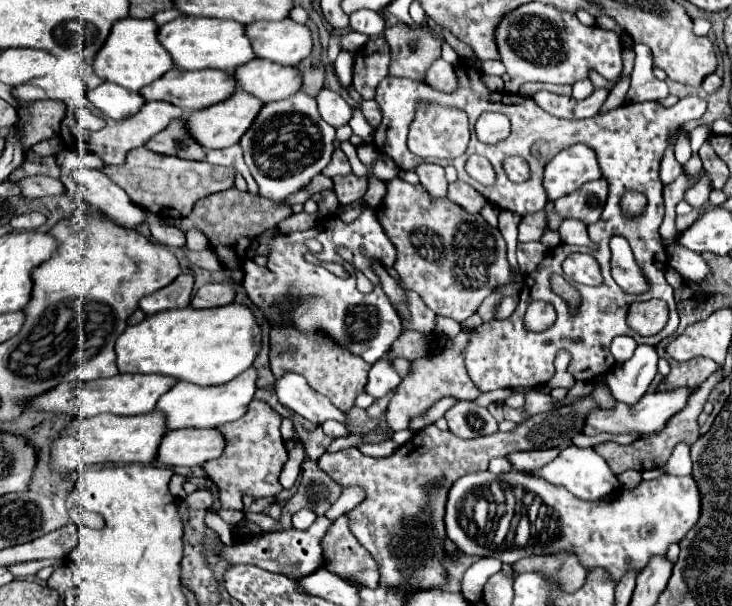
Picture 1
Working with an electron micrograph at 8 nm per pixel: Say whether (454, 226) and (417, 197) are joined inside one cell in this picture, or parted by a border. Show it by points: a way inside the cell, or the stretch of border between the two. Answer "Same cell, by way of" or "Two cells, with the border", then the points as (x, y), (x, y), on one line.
Same cell, by way of (417, 215)

